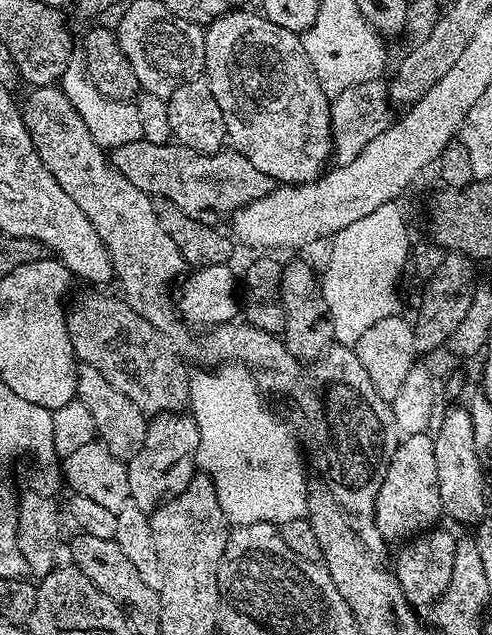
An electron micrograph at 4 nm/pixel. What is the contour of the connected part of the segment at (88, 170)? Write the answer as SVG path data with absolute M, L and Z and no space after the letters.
M42 85L33 88L31 92L32 94L22 101L22 116L30 131L30 139L42 163L50 171L50 175L58 179L58 187L62 187L62 191L66 191L66 195L70 195L70 199L78 203L78 207L82 209L82 215L86 215L86 219L90 219L90 223L94 225L94 231L98 231L112 260L115 280L117 282L120 280L121 291L119 292L123 300L128 302L131 309L138 311L138 315L142 315L146 323L150 323L155 329L171 337L177 349L189 362L197 361L200 367L216 367L225 360L224 349L228 349L229 355L232 356L229 358L247 365L252 370L257 386L265 394L273 393L274 396L281 397L292 408L292 413L300 424L298 441L310 465L312 460L312 465L321 473L317 474L327 485L328 492L334 495L334 499L338 499L338 503L342 503L346 515L352 521L365 547L374 555L380 555L380 552L386 548L386 542L376 526L378 487L382 487L386 467L402 438L396 432L391 404L384 401L382 395L378 395L378 391L374 391L374 383L370 383L370 375L366 375L366 367L362 367L355 348L336 343L315 361L305 363L299 361L294 355L290 355L290 351L277 334L256 329L247 323L229 323L209 328L205 332L208 334L201 341L188 337L189 330L182 324L174 308L173 297L174 286L181 274L185 272L186 262L180 253L180 246L170 239L158 215L154 213L152 197L138 187L134 187L130 179L126 179L112 166L109 154L101 149L98 143L94 143L94 135L86 131L86 123L82 123L82 117L78 115L78 111L74 111L70 99L66 99L66 95L59 87Z

